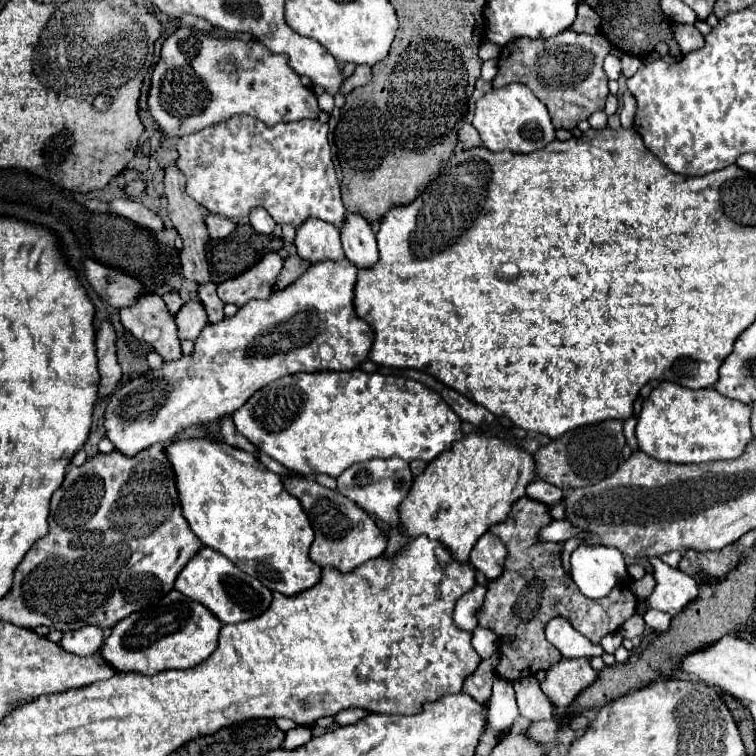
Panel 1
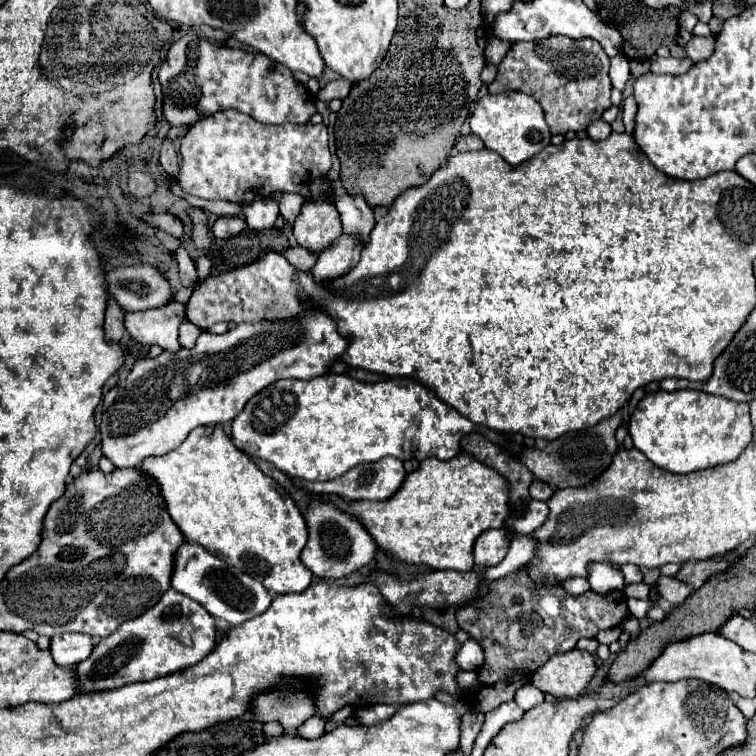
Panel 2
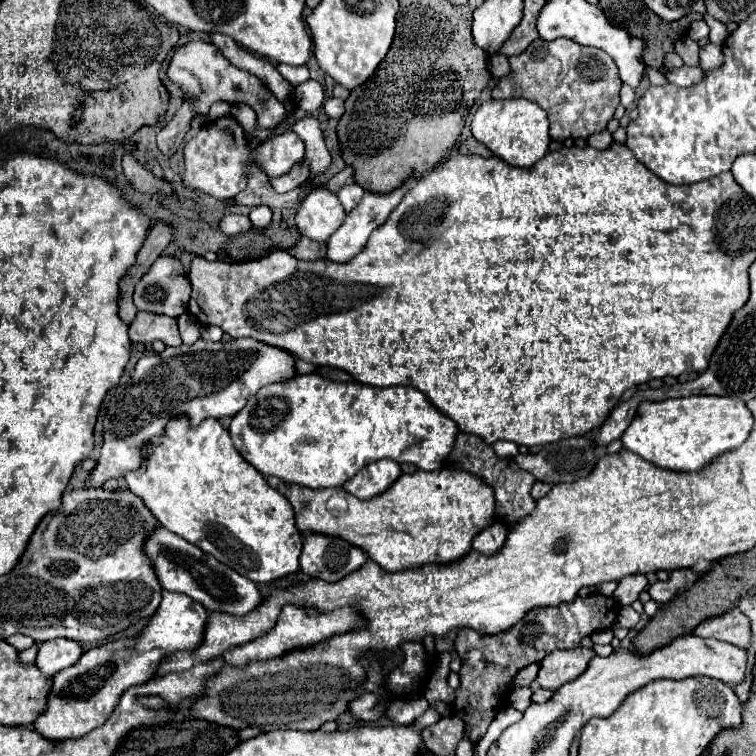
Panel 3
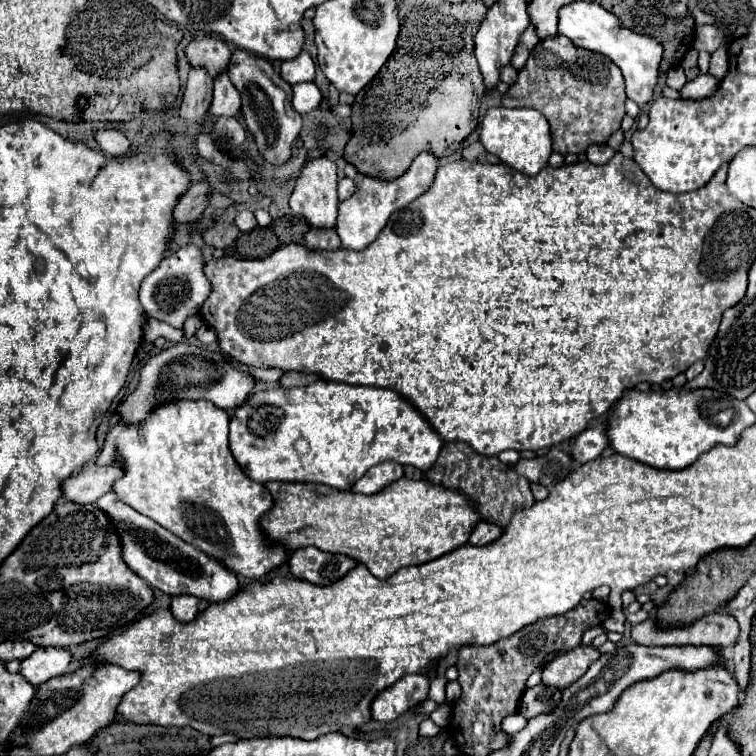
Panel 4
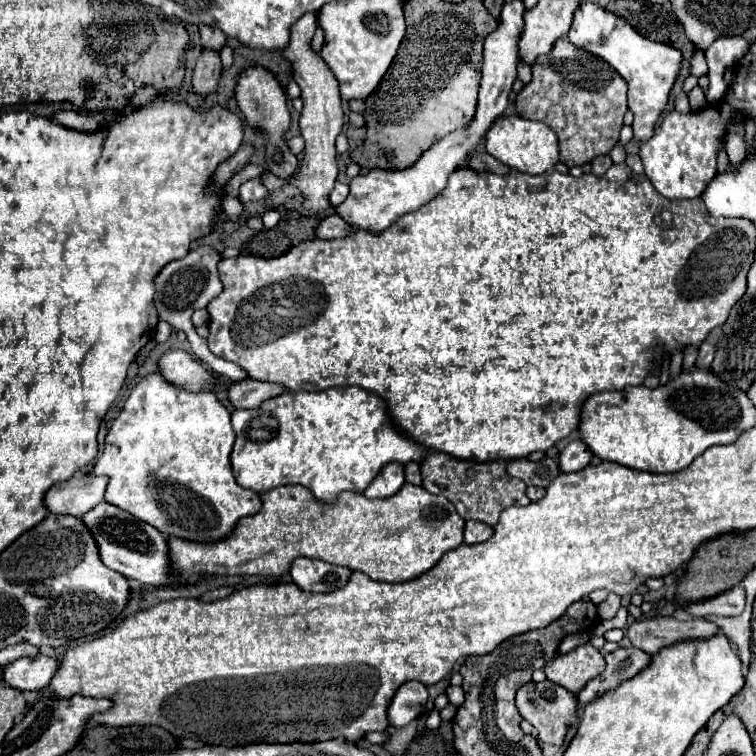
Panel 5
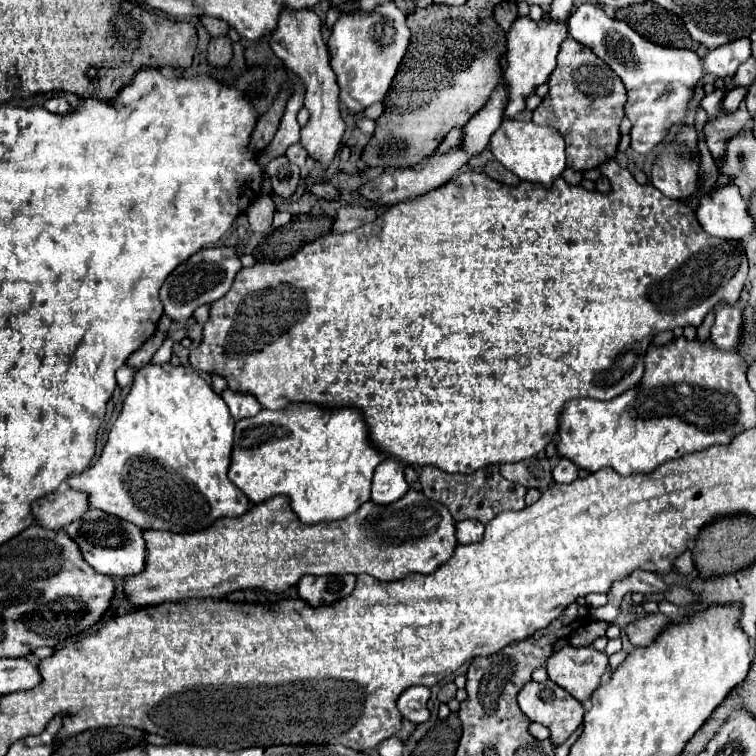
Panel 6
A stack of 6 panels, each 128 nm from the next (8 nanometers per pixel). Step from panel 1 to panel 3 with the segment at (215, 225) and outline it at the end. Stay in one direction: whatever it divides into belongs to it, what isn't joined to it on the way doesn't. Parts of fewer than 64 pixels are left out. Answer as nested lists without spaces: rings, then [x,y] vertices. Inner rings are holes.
[[[226,214],[220,222],[218,222],[218,230],[226,236],[234,236],[240,232],[246,232],[252,228],[252,222],[248,216],[242,214]]]

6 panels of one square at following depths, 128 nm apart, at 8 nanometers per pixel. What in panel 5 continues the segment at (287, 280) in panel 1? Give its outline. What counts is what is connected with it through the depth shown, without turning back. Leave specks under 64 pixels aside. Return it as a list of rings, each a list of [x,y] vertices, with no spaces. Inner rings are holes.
[[[330,214],[318,224],[316,238],[336,240],[336,238],[346,238],[350,232],[352,232],[352,228],[338,214]]]

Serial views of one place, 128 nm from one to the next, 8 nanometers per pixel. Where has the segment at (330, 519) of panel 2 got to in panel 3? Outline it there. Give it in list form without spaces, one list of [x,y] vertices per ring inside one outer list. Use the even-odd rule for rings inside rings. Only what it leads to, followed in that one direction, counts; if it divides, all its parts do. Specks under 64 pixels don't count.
[[[306,534],[300,554],[300,570],[324,582],[338,582],[368,560],[366,552],[336,536]]]

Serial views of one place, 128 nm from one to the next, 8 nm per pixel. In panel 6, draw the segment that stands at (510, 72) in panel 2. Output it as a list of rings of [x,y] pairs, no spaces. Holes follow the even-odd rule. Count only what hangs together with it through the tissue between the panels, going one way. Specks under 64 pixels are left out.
[[[566,38],[560,44],[558,66],[548,78],[548,96],[532,112],[532,122],[556,128],[566,140],[566,162],[574,170],[590,170],[612,160],[620,140],[626,88],[618,74],[590,48]]]

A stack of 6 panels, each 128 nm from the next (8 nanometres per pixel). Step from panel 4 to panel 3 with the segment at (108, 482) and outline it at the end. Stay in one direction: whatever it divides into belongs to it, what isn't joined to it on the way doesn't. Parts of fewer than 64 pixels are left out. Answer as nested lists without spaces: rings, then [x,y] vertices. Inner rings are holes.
[[[232,338],[226,342],[198,340],[192,346],[166,348],[162,354],[138,360],[132,378],[110,390],[104,414],[104,444],[100,460],[86,486],[98,488],[108,478],[120,478],[144,462],[142,448],[154,438],[164,436],[168,420],[186,416],[190,426],[206,418],[228,418],[244,408],[250,396],[262,386],[284,382],[296,376],[296,356],[282,348],[272,348],[250,338]]]

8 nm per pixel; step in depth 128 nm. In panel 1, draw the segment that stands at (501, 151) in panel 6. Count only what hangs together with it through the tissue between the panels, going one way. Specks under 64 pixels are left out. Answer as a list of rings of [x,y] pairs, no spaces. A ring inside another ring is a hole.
[[[508,84],[508,88],[494,88],[492,92],[484,94],[476,102],[476,112],[472,124],[480,132],[484,146],[492,152],[512,150],[512,152],[534,152],[556,140],[556,128],[548,116],[546,106],[532,94],[530,88],[524,84]]]

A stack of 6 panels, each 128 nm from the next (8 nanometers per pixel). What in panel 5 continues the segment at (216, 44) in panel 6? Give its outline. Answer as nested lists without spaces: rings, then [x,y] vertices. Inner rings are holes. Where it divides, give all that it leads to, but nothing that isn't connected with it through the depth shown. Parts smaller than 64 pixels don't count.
[[[202,52],[194,72],[192,72],[192,92],[198,96],[208,96],[216,90],[218,80],[222,76],[220,54],[218,52]]]

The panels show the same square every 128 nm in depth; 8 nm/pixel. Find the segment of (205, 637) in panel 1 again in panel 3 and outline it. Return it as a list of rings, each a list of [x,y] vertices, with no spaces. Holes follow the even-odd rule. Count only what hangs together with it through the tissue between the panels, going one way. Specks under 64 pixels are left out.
[[[164,592],[158,612],[150,622],[130,638],[110,640],[98,648],[90,648],[70,668],[54,676],[54,686],[48,696],[46,712],[34,722],[34,728],[50,740],[66,740],[88,734],[108,720],[120,696],[130,688],[148,682],[156,676],[158,666],[168,654],[180,650],[196,650],[204,638],[208,610],[192,598],[176,592]]]

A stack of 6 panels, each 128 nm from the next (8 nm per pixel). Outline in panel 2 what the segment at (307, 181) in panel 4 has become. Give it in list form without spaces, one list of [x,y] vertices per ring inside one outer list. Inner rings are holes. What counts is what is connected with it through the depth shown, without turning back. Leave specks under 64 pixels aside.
[[[308,200],[302,206],[292,230],[298,246],[314,254],[330,248],[342,236],[340,216],[334,204],[318,200]]]

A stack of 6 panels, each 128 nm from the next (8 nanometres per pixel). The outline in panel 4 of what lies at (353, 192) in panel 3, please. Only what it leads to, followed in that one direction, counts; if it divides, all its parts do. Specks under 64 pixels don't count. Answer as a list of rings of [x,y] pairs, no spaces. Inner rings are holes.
[[[342,178],[342,180],[338,182],[338,196],[340,196],[340,200],[346,200],[348,196],[352,196],[354,190],[356,190],[356,182],[354,182],[354,180]]]

